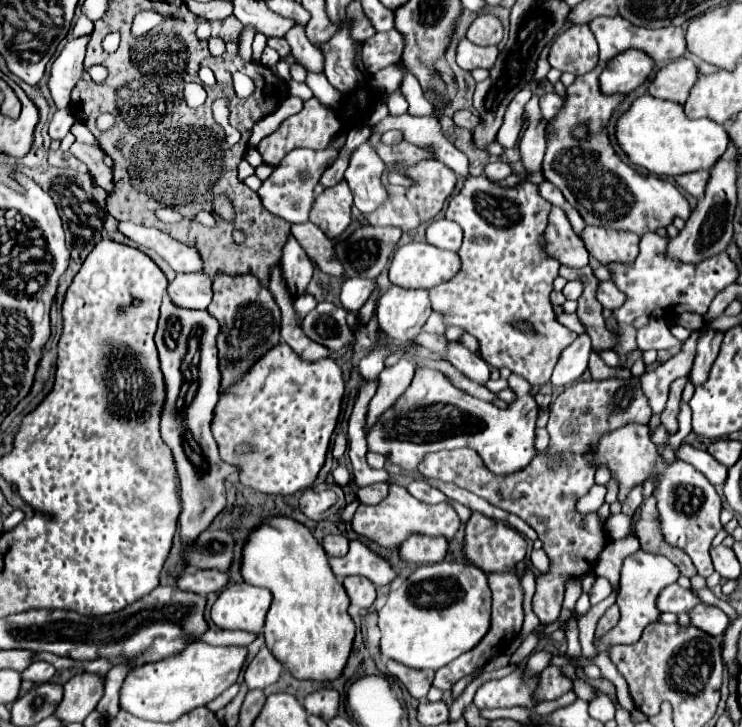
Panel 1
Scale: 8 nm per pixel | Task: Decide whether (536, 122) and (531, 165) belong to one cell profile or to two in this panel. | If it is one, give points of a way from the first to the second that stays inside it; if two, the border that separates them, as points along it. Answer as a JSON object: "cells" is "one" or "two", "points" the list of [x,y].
{"cells":"one","points":[[528,143]]}

